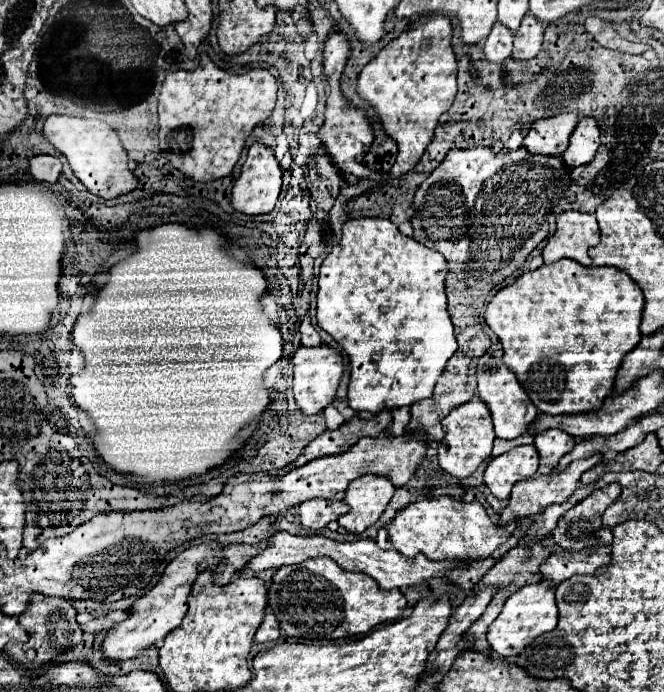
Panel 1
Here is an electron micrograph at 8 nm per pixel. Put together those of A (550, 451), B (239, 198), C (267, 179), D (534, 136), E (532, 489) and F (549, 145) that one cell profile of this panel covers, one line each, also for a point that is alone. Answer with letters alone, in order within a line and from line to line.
A
B C
D F
E

